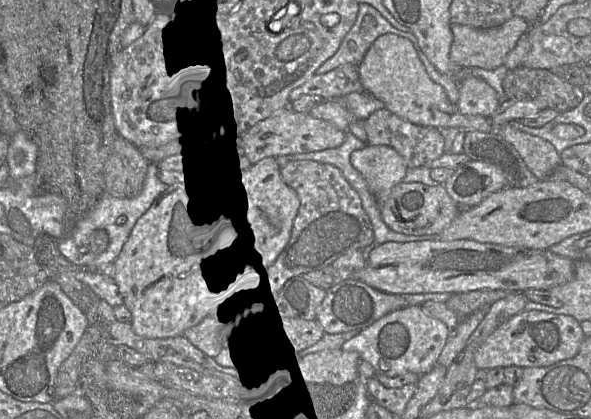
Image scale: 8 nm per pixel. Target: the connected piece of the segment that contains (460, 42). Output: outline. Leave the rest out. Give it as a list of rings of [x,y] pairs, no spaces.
[[[512,17],[502,25],[490,29],[477,29],[461,24],[451,24],[453,41],[449,57],[459,68],[480,68],[494,70],[504,64],[508,53],[515,47],[520,37],[530,29],[521,17]]]

